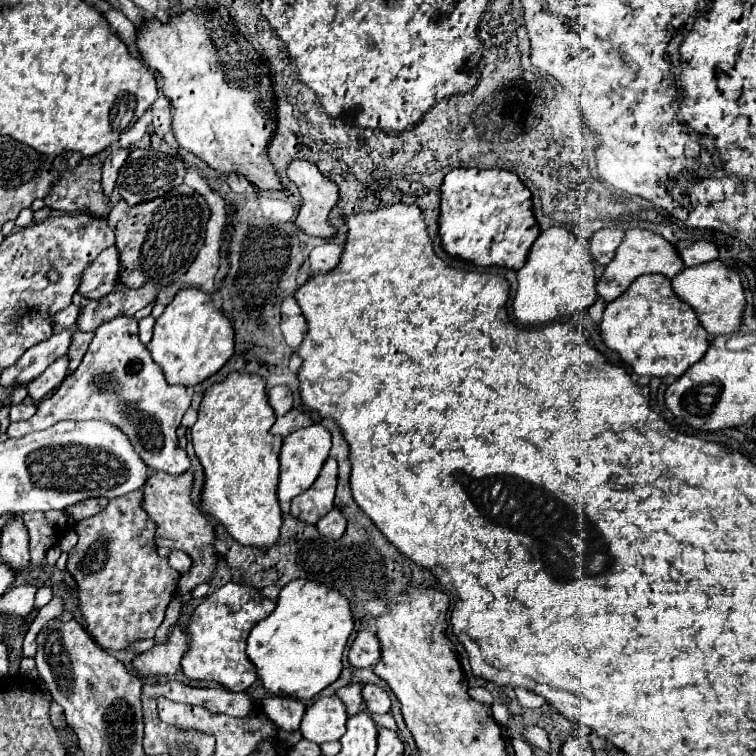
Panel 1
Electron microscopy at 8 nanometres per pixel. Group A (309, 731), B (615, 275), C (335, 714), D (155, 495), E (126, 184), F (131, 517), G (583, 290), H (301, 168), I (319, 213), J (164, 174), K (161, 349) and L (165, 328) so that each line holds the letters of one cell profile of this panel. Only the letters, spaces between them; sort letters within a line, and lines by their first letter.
A C
B
D
E J
F
G
H I
K L

